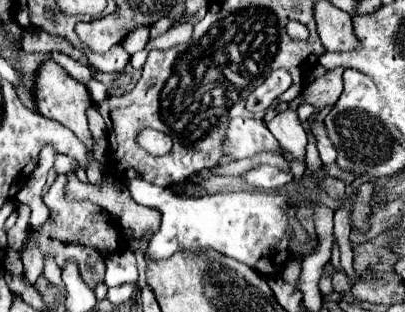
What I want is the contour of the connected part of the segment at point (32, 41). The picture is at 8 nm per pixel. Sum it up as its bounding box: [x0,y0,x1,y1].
[21,29,85,61]

